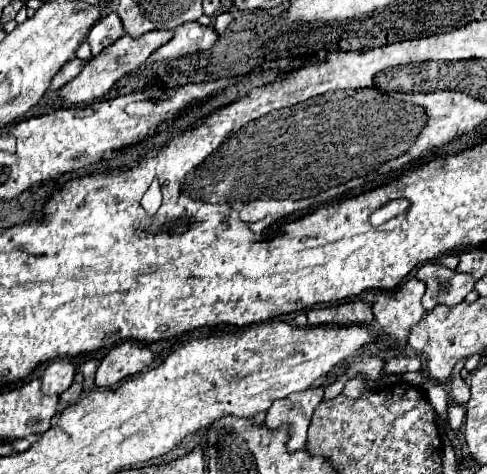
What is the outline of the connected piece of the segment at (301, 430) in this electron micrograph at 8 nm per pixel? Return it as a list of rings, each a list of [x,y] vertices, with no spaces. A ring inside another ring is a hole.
[[[312,386],[304,392],[296,392],[282,400],[276,400],[272,408],[266,412],[266,426],[278,428],[288,424],[290,426],[290,440],[288,450],[300,450],[306,444],[306,430],[310,426],[310,418],[314,408],[320,404],[324,396],[322,386]]]

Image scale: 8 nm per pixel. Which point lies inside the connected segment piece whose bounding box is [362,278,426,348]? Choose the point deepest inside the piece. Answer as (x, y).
(396, 311)

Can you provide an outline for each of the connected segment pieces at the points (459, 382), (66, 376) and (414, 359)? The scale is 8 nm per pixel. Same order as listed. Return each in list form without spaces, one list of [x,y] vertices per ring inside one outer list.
[[[460,360],[458,364],[456,364],[456,368],[454,368],[454,372],[452,372],[452,380],[450,380],[450,396],[452,396],[452,400],[454,402],[458,402],[458,404],[466,404],[466,400],[470,398],[470,386],[464,384],[462,378],[460,378],[460,370],[464,368],[464,362],[466,360]]]
[[[68,358],[54,360],[42,374],[42,394],[62,394],[68,390],[76,376],[76,364]]]
[[[400,356],[400,358],[392,358],[386,362],[384,370],[388,374],[404,374],[404,372],[418,372],[422,370],[424,360],[420,356]]]

